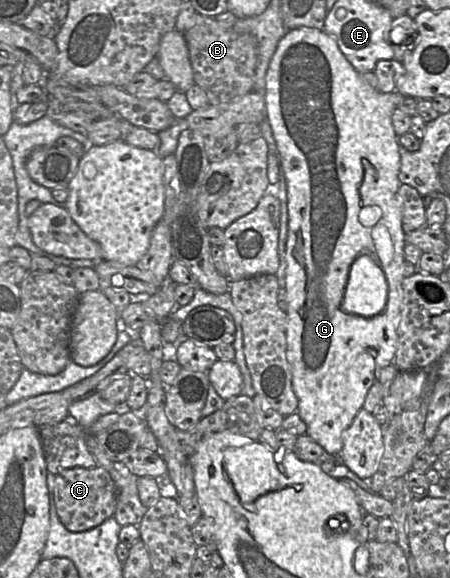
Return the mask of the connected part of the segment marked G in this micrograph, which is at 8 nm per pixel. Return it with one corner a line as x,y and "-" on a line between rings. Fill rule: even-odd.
299,27
289,30
279,41
271,58
267,72
264,89
266,104
266,119
268,119
277,145
280,166
287,185
288,206
288,234
286,240
286,274
285,287
287,298
286,311
286,357
292,373
292,387
298,399
297,413
305,422
307,431
315,442
329,454
338,455
343,446
343,434
352,424
361,408
366,395
377,380
378,371
393,364
397,350
397,328
401,315
403,302
404,279
404,247
405,232
402,227
402,199
398,193
401,185
399,172
401,158
399,151
399,136
392,123
392,115
404,98
398,91
384,93
373,88
362,75
354,68
350,61
340,50
336,39
323,29
-
362,254
369,255
373,261
385,270
388,292
387,303
383,311
372,317
362,317
347,313
342,308
342,300
349,277
350,267
356,258

